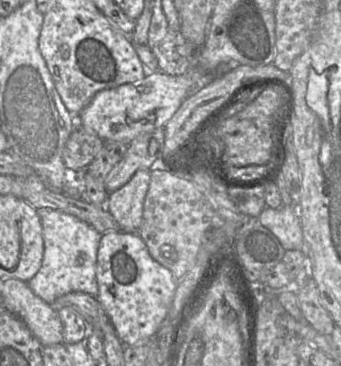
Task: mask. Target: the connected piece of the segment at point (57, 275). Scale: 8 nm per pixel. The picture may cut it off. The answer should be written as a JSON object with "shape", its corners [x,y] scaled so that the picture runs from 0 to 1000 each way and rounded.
{"shape":[[[117,568],[106,574],[111,577],[123,609],[129,697],[114,740],[82,768],[91,792],[141,831],[158,828],[173,811],[205,798],[249,798],[273,811],[287,811],[282,721],[299,639],[258,609],[214,587],[150,568]]]}

